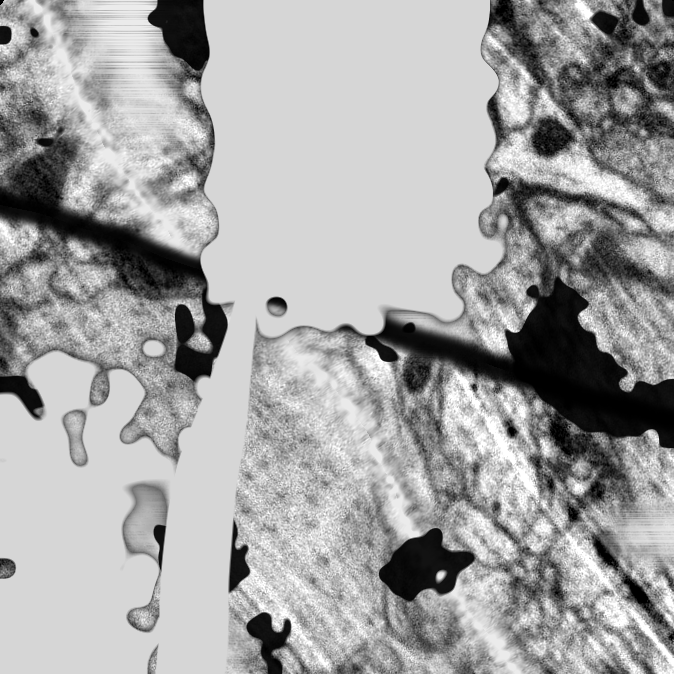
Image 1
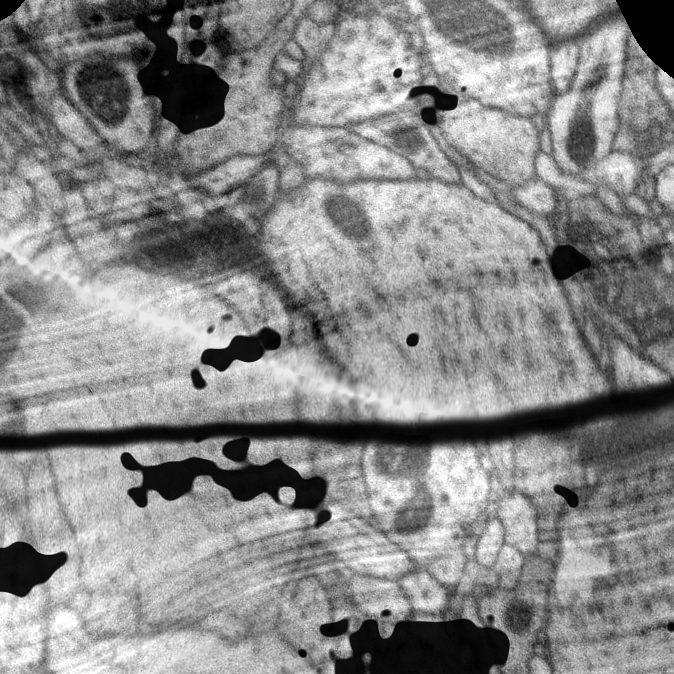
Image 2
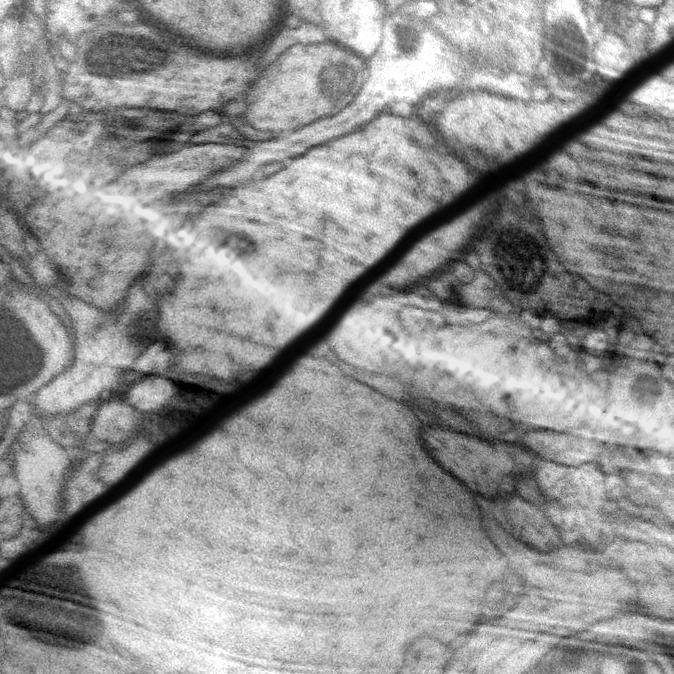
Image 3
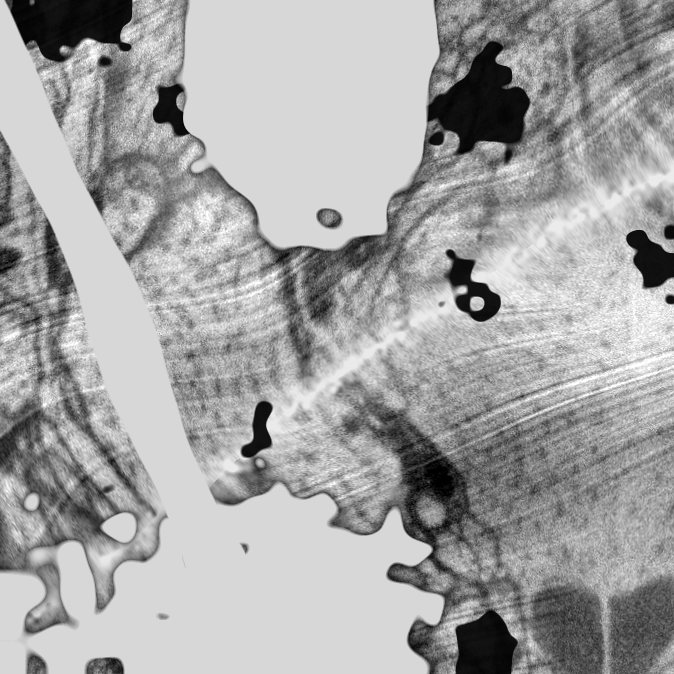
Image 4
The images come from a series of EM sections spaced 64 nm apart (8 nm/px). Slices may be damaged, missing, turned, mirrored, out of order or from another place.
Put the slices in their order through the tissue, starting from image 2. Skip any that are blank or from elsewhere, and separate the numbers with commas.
2, 3, 1, 4

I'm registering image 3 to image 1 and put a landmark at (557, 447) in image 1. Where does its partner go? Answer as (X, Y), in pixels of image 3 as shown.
(567, 338)

